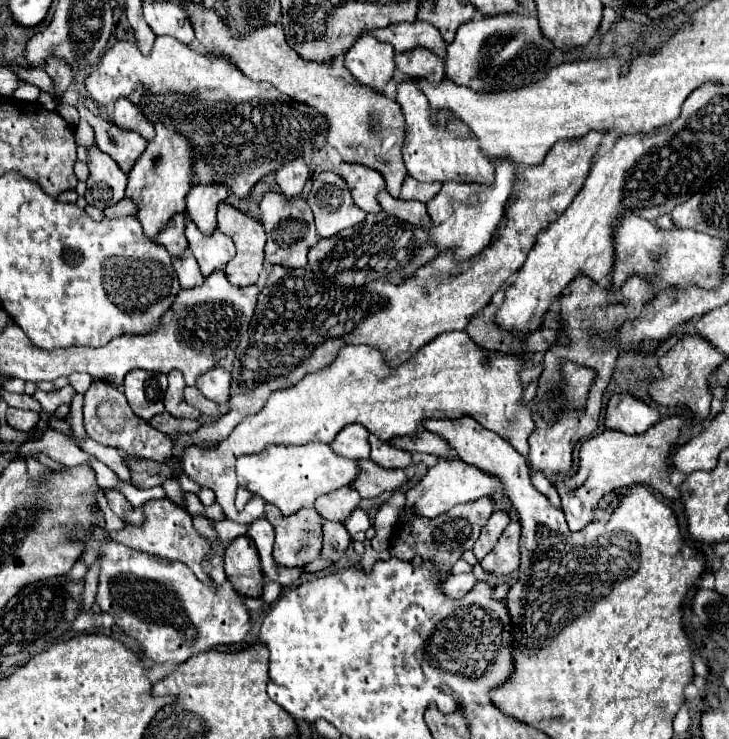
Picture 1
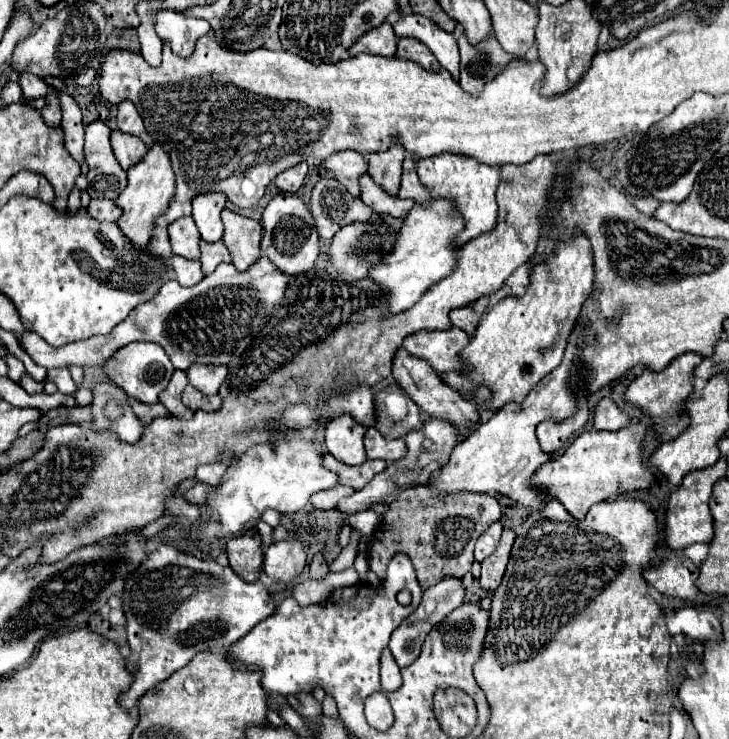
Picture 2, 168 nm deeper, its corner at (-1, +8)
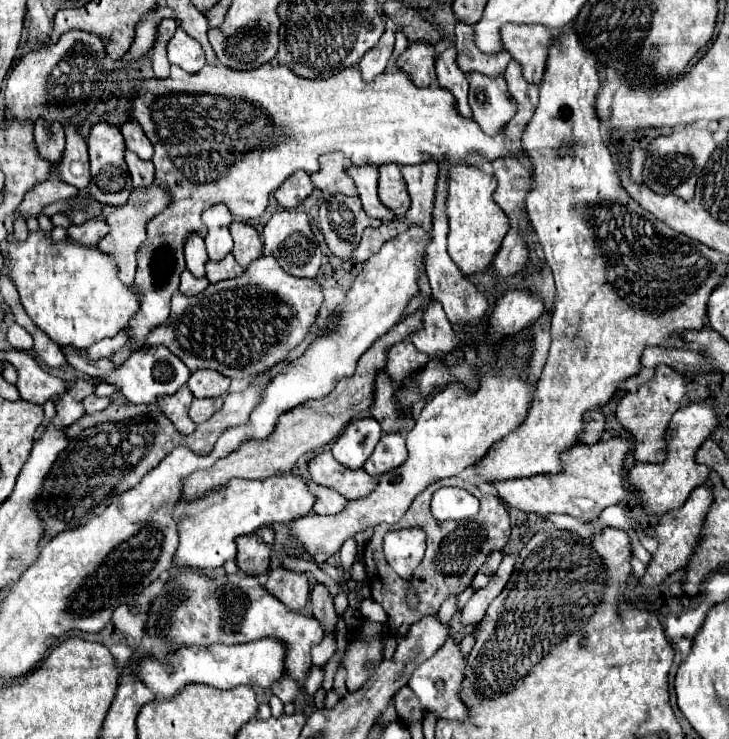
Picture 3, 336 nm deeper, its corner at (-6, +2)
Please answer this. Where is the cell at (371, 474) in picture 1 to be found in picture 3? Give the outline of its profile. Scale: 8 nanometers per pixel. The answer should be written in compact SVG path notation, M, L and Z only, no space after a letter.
M322 451L320 455L312 457L308 461L308 471L314 483L334 489L346 499L362 499L370 491L374 491L374 485L378 483L376 477L368 475L362 467L350 469L338 463L330 451Z

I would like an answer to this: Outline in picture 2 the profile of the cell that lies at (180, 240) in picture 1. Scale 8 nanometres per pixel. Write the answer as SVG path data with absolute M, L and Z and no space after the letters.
M181 217L173 221L169 227L169 241L175 255L185 259L199 259L199 231L193 217Z

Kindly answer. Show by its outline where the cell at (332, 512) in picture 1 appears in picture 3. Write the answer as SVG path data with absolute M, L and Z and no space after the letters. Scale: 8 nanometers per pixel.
M306 479L308 489L314 493L316 497L316 505L312 507L316 515L336 515L346 507L346 499L342 495L338 495L334 489L326 489L322 485L316 485L312 479Z

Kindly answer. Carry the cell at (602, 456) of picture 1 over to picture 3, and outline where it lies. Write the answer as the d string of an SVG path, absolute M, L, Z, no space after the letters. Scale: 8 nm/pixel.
M610 437L594 445L578 443L572 449L562 453L560 457L562 471L556 475L532 475L524 479L494 481L492 485L496 487L496 495L506 505L516 507L524 513L538 513L538 515L562 513L562 515L572 515L582 521L592 521L608 505L616 505L622 499L628 499L634 495L628 489L624 475L622 475L622 463L628 451L630 451L630 441L618 439L618 437Z

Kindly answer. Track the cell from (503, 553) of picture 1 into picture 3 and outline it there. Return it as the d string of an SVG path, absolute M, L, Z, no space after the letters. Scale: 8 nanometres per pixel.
M504 555L504 559L502 559L496 575L490 579L490 583L482 591L476 591L470 597L470 601L466 603L466 607L462 609L462 621L460 621L462 625L476 625L484 617L490 601L496 595L500 595L500 591L506 587L508 579L512 575L512 569L514 569L514 555Z

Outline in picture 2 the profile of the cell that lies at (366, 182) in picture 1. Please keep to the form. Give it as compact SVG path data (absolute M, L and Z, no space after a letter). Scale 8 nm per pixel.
M339 151L339 153L333 153L323 163L323 167L329 169L335 175L335 179L339 179L353 197L361 195L359 177L367 173L367 161L363 159L361 153L357 153L357 151Z

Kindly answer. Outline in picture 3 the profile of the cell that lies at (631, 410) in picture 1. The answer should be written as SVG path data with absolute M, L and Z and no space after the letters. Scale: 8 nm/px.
M592 409L586 417L584 417L584 431L580 435L580 443L598 443L602 439L604 433L604 415L600 413L600 409Z

